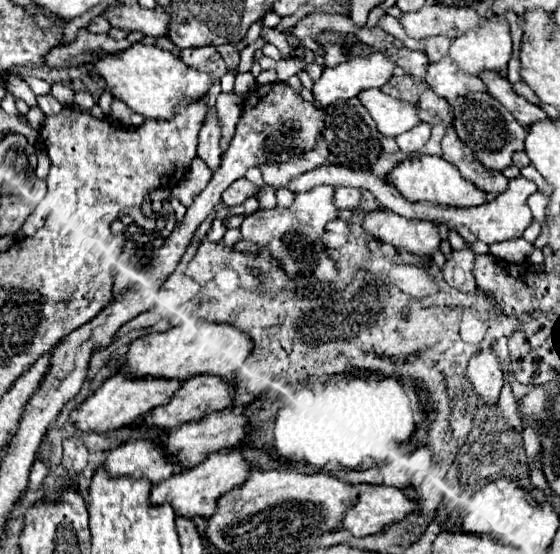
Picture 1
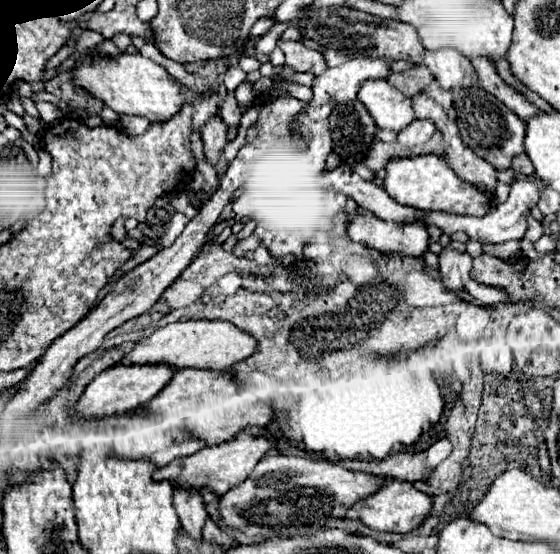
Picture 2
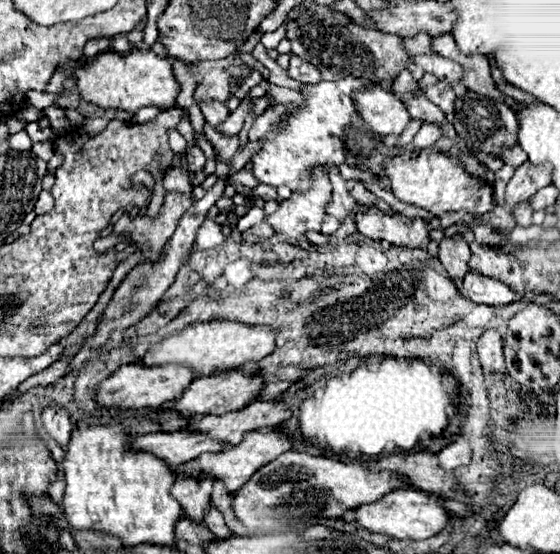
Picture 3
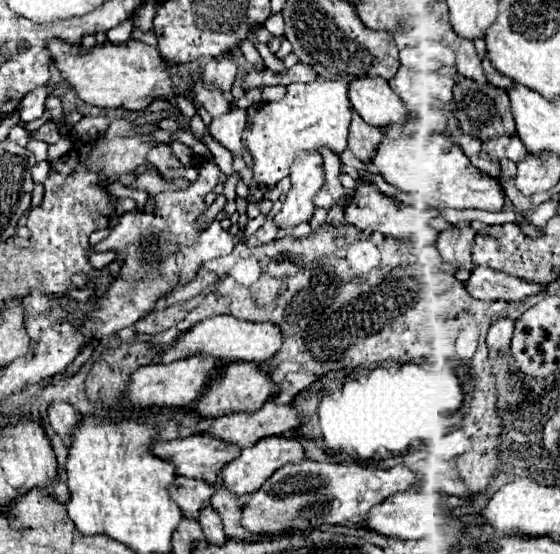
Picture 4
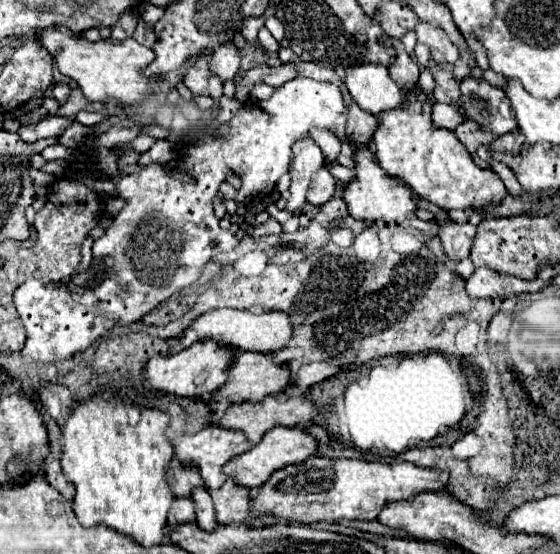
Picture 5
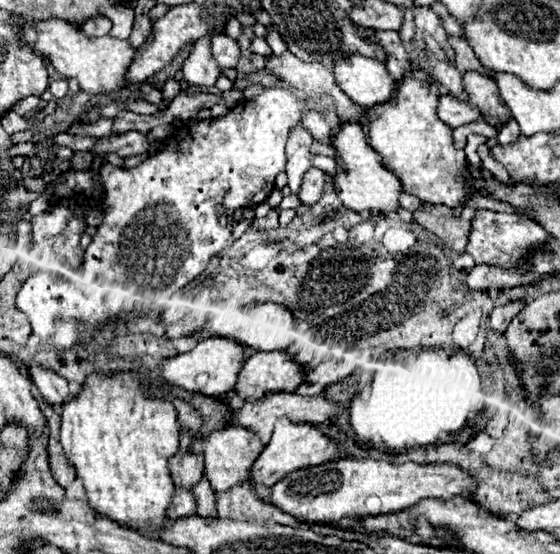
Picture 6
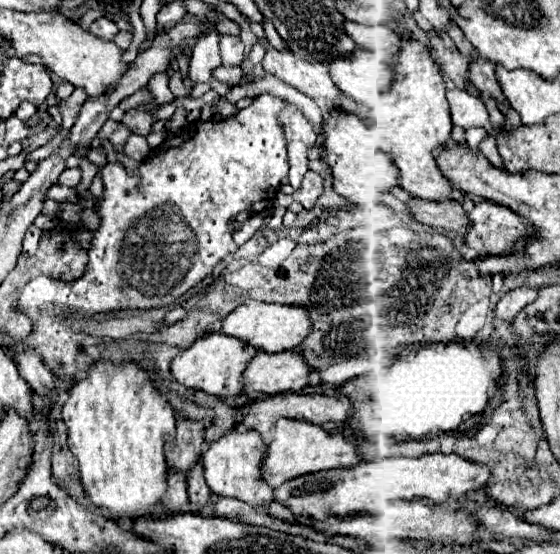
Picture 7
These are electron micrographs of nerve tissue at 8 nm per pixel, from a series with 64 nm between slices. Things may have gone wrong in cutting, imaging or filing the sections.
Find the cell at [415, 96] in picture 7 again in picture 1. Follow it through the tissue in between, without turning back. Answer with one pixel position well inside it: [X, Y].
[431, 179]

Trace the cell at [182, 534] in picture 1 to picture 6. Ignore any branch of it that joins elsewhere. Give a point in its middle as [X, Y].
[186, 468]

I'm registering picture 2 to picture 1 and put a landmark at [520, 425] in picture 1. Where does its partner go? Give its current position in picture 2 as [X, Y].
[528, 416]

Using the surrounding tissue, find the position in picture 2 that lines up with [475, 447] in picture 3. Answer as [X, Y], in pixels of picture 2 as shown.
[468, 438]

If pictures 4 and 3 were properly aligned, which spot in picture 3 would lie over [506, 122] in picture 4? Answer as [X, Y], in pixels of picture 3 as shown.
[507, 126]

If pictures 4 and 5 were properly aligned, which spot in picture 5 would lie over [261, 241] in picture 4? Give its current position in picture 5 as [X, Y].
[261, 239]

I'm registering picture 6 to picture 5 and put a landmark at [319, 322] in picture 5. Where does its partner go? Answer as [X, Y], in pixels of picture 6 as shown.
[315, 321]

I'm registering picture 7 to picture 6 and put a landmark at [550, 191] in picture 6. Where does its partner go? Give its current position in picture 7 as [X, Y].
[553, 188]

